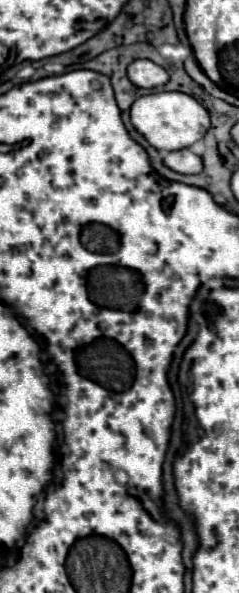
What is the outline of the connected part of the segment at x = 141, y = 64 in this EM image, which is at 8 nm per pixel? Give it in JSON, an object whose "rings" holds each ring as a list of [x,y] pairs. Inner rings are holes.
{"rings":[[[137,59],[127,67],[127,77],[133,85],[143,87],[143,89],[153,89],[153,87],[161,87],[169,81],[169,75],[163,67],[159,67],[157,63],[149,61],[149,59]]]}

